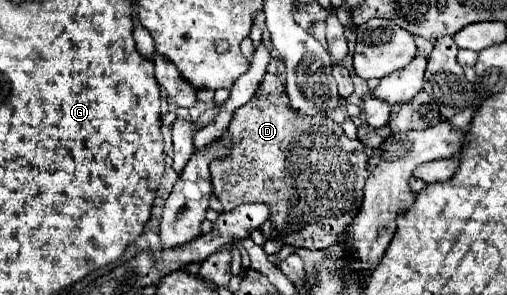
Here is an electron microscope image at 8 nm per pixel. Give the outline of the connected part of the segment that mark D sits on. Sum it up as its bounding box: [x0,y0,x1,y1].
[212,79,368,255]

